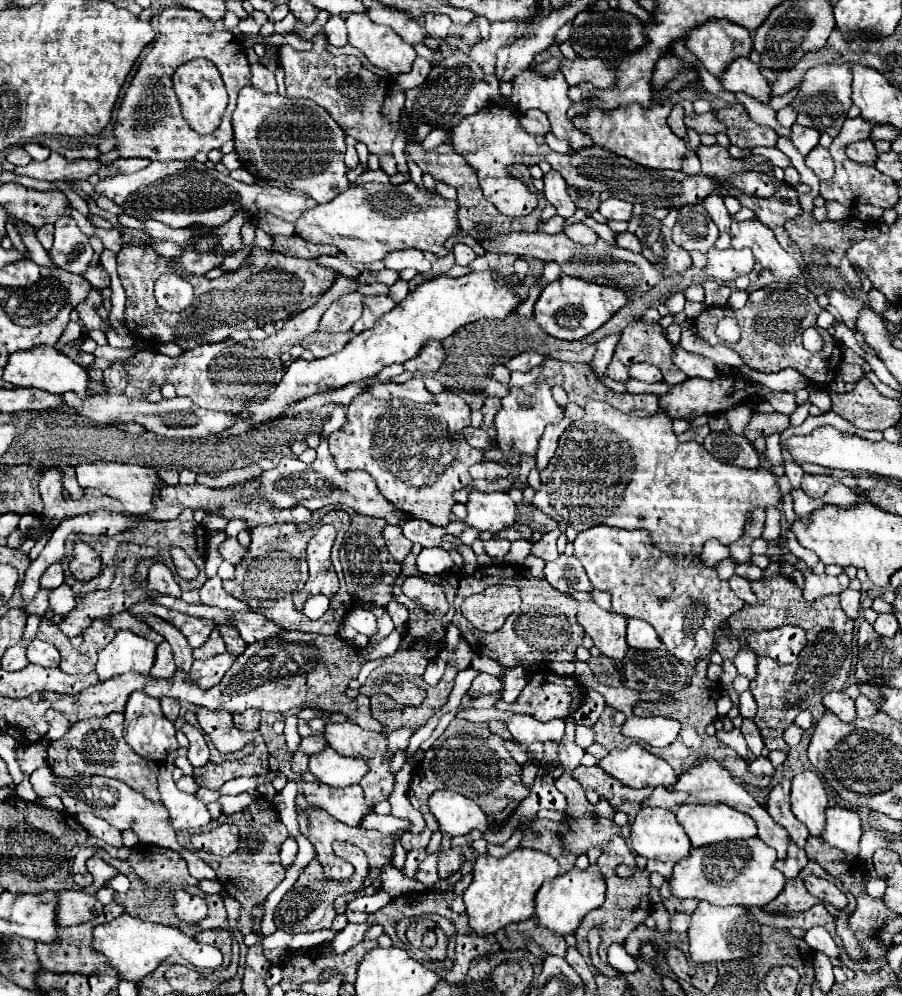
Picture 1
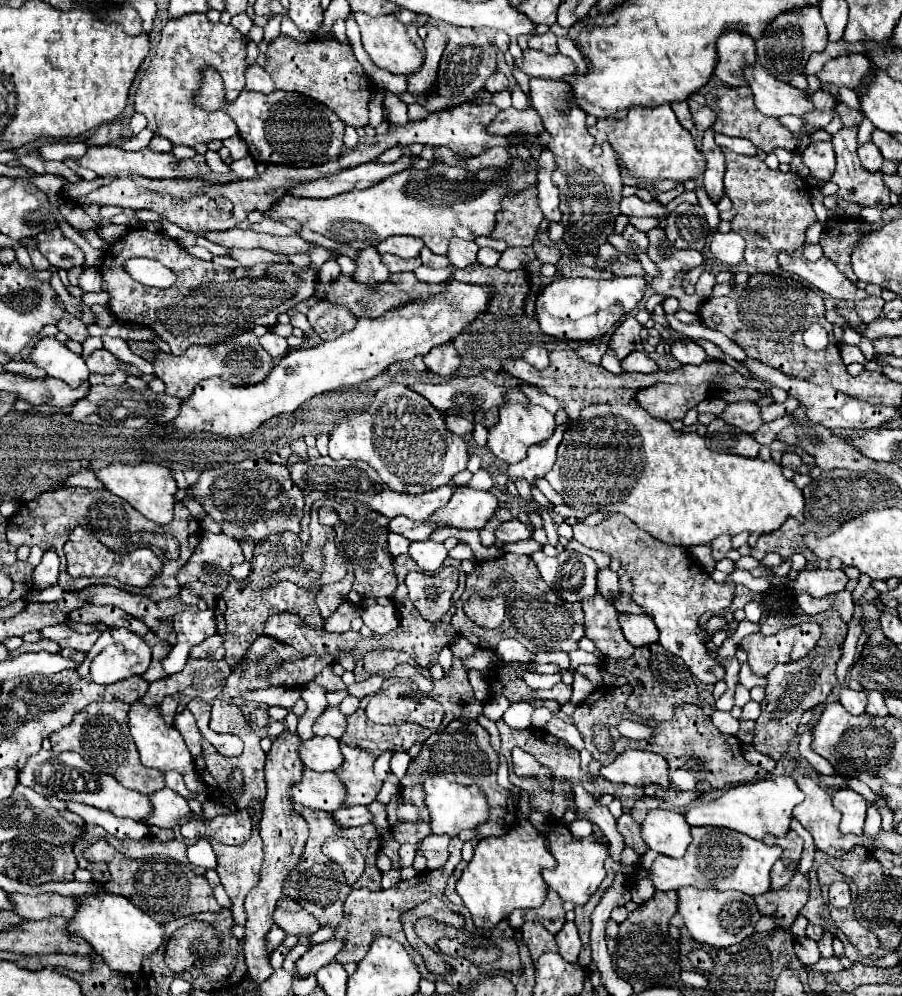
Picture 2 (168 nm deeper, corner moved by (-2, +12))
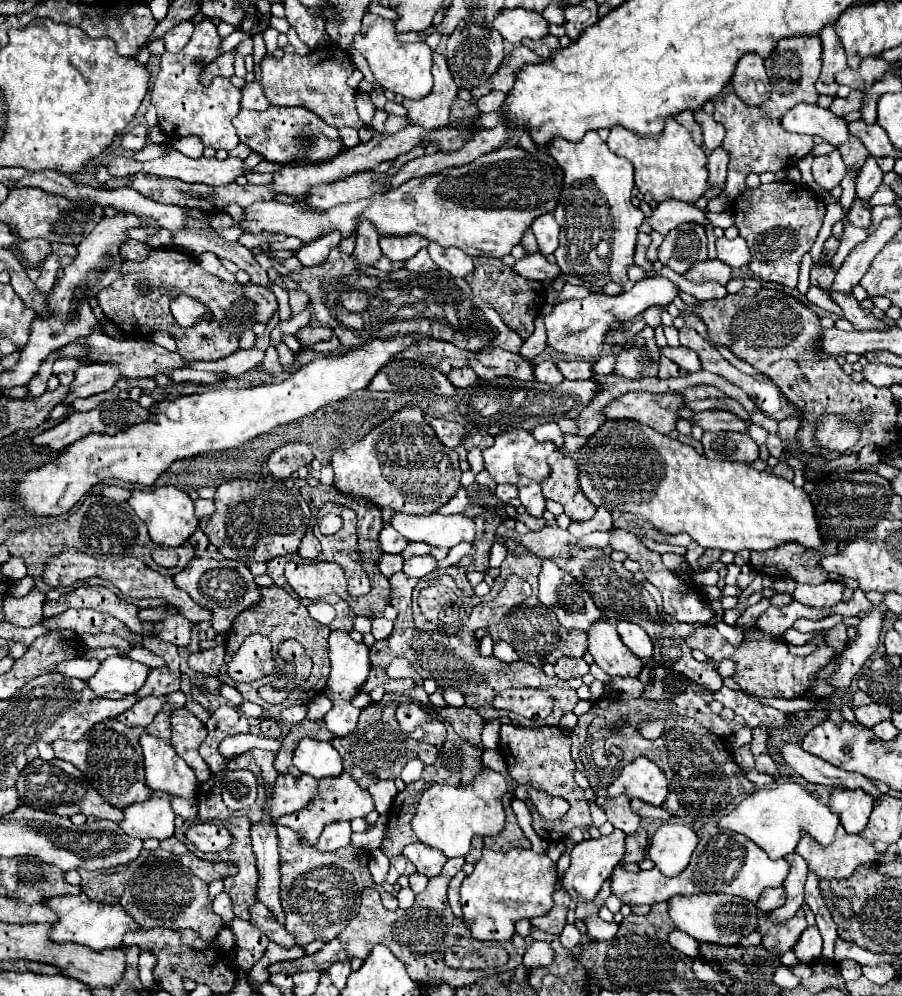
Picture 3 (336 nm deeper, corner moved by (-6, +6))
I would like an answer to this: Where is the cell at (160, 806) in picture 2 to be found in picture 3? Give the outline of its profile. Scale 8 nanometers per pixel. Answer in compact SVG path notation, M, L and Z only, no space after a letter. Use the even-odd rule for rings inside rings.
M148 798L140 804L130 804L124 808L124 820L120 822L122 830L128 836L146 840L166 840L174 834L174 820L176 814L172 810L170 800L164 798Z

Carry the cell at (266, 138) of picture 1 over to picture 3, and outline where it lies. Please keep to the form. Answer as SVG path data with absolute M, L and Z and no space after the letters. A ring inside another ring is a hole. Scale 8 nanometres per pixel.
M270 106L264 112L240 110L232 124L240 136L240 142L250 146L254 152L276 164L324 164L342 152L342 138L336 128L328 126L318 114L302 106Z

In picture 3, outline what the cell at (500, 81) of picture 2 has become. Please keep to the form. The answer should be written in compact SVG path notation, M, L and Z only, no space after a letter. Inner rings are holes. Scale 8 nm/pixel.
M490 92L490 94L486 94L486 96L482 96L480 100L478 100L478 110L480 112L494 112L494 110L502 110L502 106L504 106L504 102L506 102L506 98L508 98L508 94L506 92Z

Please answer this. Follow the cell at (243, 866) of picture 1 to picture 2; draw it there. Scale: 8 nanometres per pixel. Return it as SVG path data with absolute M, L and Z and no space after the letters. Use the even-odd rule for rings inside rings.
M254 804L252 808L252 822L254 822L254 832L252 832L252 838L246 840L244 844L240 846L224 846L220 842L212 842L212 848L214 848L214 854L218 858L218 876L222 880L222 886L226 890L226 894L230 896L232 900L232 916L234 916L234 922L236 924L244 924L246 922L246 914L244 914L244 898L246 894L258 884L260 880L260 866L262 866L262 860L264 860L264 852L262 852L262 840L260 840L260 834L258 834L258 824L260 824L260 804Z

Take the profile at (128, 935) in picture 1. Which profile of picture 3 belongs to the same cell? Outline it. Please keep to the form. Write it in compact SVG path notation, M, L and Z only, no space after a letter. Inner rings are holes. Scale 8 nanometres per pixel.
M84 892L78 896L52 896L46 906L50 906L60 920L52 924L50 940L54 942L78 942L82 946L88 946L92 950L104 950L104 948L120 948L124 934L130 930L140 930L136 920L120 904L106 904L106 902L96 902L90 900Z

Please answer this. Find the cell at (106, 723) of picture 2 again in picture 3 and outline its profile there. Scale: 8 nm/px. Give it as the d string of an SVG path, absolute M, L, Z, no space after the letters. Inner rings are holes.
M116 718L102 720L94 724L92 730L88 730L80 740L56 740L52 744L56 758L64 758L78 766L84 776L90 780L90 784L112 804L118 808L126 808L134 802L144 802L152 796L152 790L146 786L144 780L144 768L142 768L142 748L138 744L140 732L144 728L140 726L126 726Z

